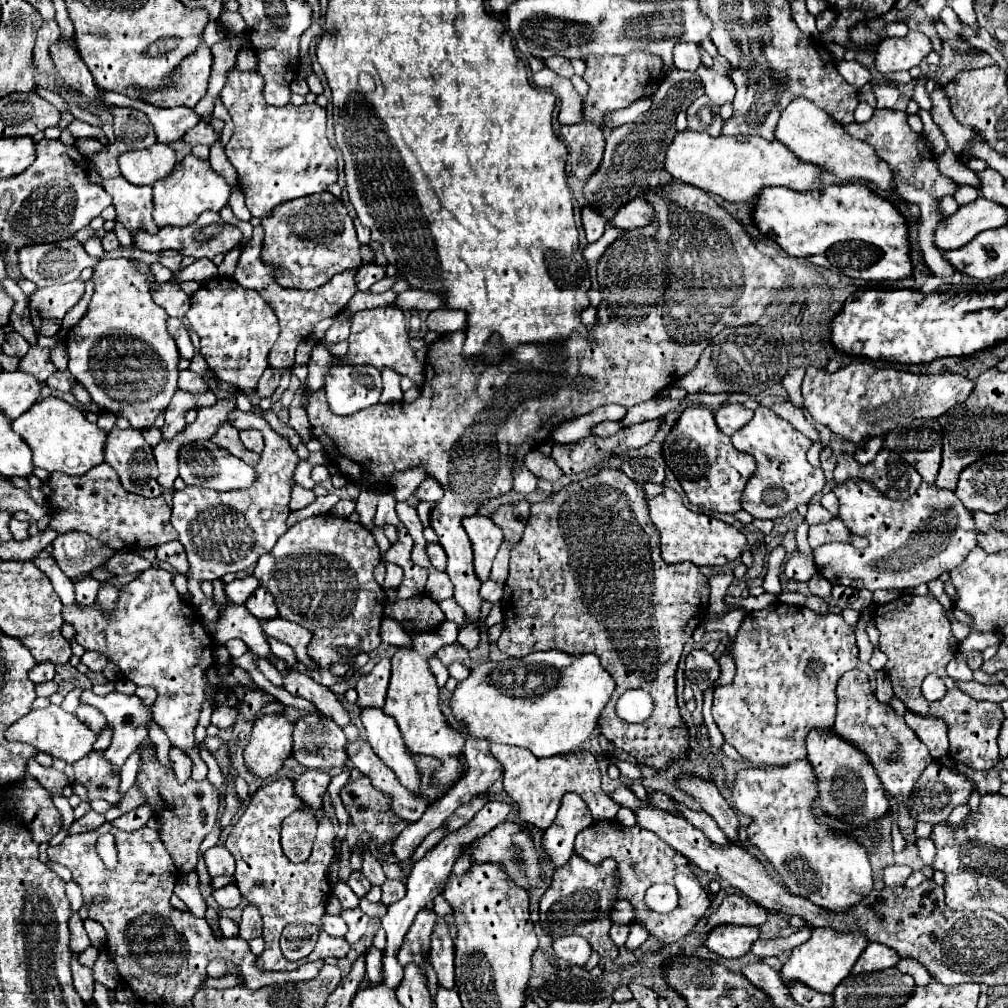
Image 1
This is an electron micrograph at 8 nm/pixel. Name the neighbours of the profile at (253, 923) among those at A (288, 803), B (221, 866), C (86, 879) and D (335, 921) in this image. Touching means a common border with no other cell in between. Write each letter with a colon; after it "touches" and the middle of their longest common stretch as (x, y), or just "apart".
A: touches (260, 915)
B: apart
C: touches (243, 938)
D: apart

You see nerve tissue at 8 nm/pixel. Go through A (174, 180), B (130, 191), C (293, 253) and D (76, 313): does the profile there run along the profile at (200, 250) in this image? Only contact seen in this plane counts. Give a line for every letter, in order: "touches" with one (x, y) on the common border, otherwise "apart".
A: touches (191, 222)
B: touches (146, 232)
C: apart
D: apart

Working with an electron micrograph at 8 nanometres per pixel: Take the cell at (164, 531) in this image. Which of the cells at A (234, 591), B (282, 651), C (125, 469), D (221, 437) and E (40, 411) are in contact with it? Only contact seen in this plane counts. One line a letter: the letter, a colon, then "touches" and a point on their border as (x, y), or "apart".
A: apart
B: apart
C: touches (125, 488)
D: apart
E: touches (76, 474)

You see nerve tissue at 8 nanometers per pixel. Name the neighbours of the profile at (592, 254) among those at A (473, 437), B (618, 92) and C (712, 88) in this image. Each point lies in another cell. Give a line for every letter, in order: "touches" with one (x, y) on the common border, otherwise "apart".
A: touches (608, 246)
B: apart
C: apart

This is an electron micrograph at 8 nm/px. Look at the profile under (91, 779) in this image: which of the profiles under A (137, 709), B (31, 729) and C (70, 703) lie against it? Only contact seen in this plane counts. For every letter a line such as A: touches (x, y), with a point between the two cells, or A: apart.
A: touches (105, 760)
B: touches (82, 757)
C: apart

